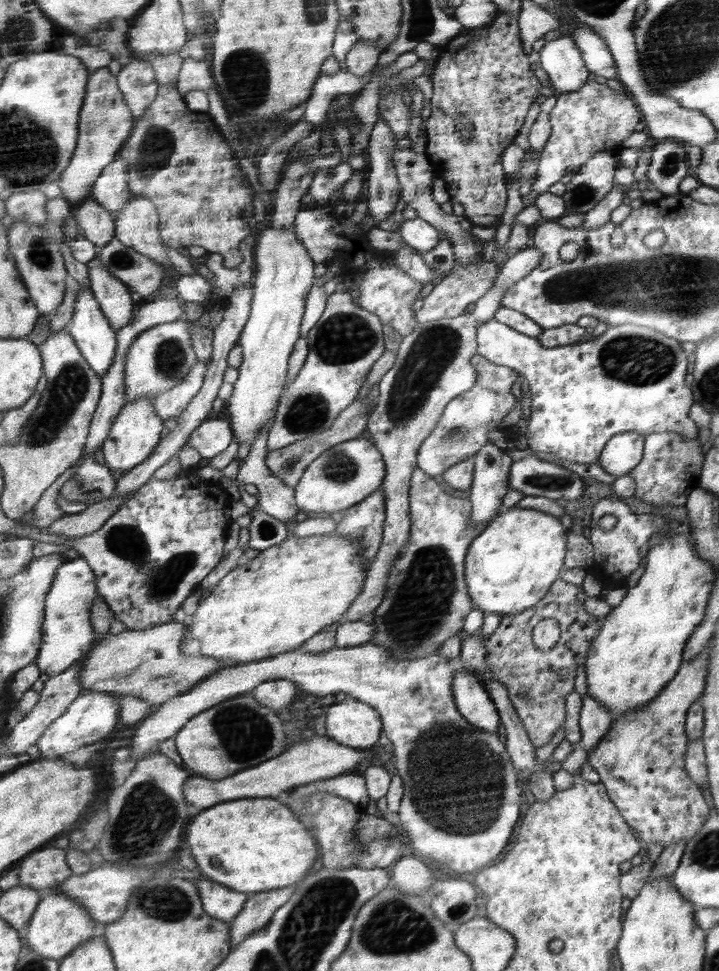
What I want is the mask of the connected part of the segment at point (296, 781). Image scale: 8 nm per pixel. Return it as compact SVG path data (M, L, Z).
M321 732L315 737L292 744L292 747L280 754L278 758L272 758L270 762L262 762L262 766L254 766L250 770L238 772L232 778L214 782L208 778L198 778L202 775L194 775L186 782L186 798L190 800L192 806L212 808L216 804L222 804L228 800L238 800L238 798L274 798L278 794L283 796L293 787L347 774L350 770L355 769L362 759L366 759L369 752L371 750L360 752L350 746L342 746L340 742L334 742L333 739L323 736Z

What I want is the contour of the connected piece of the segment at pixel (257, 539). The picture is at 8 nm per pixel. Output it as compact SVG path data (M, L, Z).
M259 508L250 512L250 542L248 548L264 551L283 542L290 535L291 526L283 521L275 520Z

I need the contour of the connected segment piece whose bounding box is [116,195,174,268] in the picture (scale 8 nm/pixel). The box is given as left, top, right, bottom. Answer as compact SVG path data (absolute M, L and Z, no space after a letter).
M132 196L130 203L118 212L116 238L126 245L174 267L161 235L161 214L157 203L143 196Z

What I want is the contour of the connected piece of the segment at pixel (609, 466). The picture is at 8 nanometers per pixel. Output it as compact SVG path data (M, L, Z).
M634 430L618 433L605 446L597 463L608 474L617 477L629 474L637 468L644 456L645 440L646 435Z

